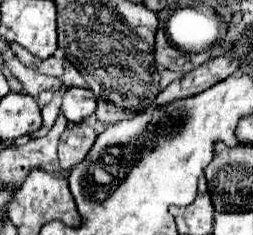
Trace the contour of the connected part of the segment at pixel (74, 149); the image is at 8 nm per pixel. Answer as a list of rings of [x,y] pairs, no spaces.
[[[87,125],[67,127],[63,131],[61,143],[59,143],[59,165],[61,165],[61,169],[71,171],[73,167],[77,167],[77,163],[81,163],[81,159],[85,159],[85,155],[93,147],[95,137],[97,137],[97,133]]]

